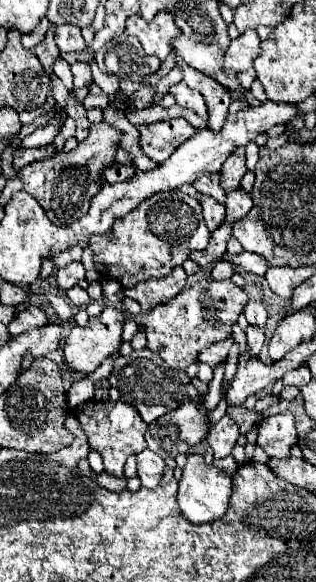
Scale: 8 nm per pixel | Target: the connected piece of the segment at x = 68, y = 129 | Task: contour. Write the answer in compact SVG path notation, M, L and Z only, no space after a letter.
M67 117L67 119L65 119L65 123L63 123L61 133L59 133L59 135L57 135L57 139L53 141L53 145L57 145L57 151L61 151L63 143L65 143L69 137L73 137L73 135L75 135L75 121L73 121L71 117Z

